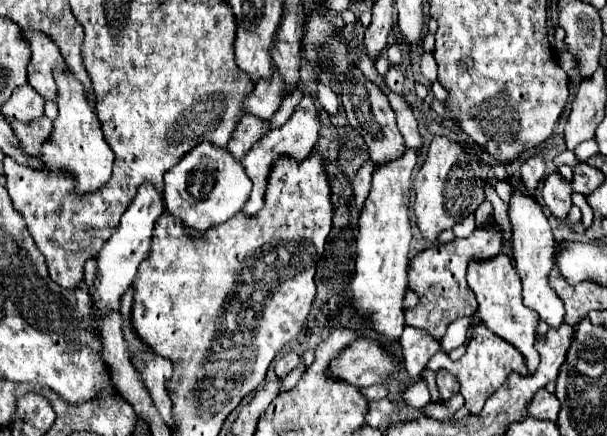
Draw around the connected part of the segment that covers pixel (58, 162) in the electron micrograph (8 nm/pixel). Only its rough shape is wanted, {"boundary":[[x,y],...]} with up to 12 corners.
{"boundary":[[56,68],[58,118],[40,158],[80,194],[104,186],[114,154],[84,86]]}

